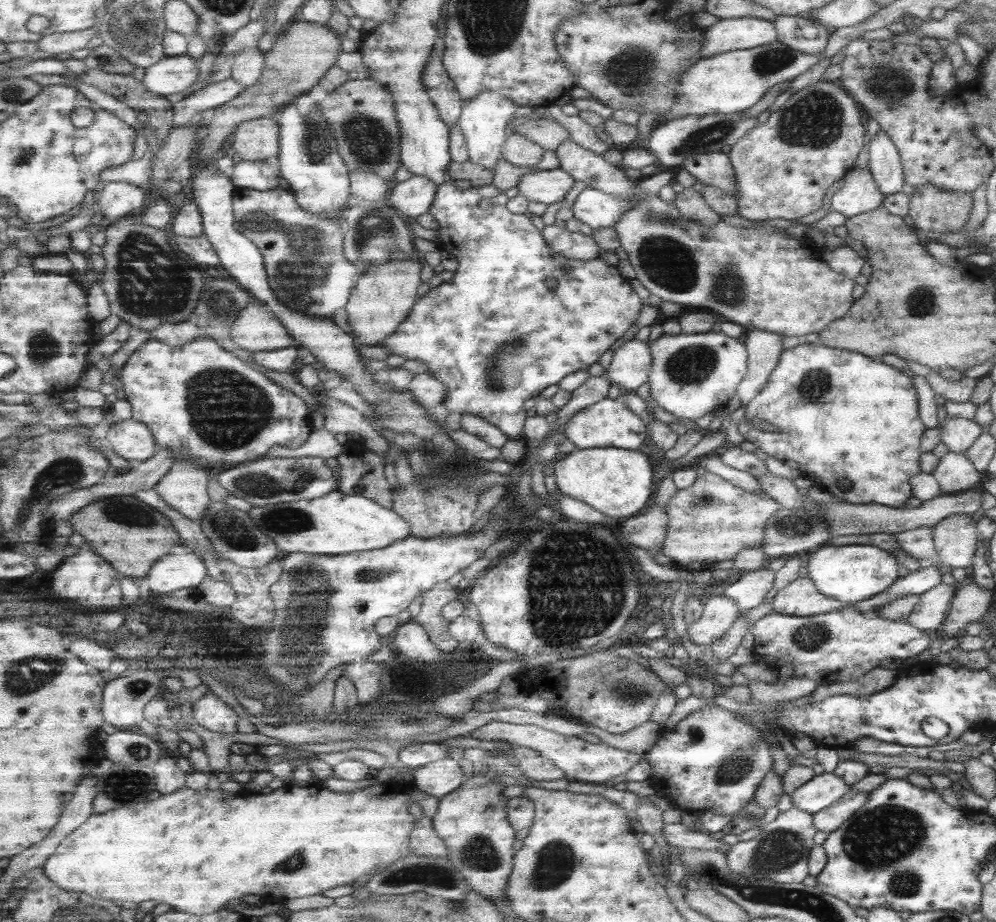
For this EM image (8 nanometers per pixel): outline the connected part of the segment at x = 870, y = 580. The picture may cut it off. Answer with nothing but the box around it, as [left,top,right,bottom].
[808,545,900,603]

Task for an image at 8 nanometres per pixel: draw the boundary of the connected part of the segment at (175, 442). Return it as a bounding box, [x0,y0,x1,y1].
[121,338,315,470]

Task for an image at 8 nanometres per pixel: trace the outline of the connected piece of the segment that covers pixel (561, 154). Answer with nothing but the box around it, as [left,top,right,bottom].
[555,139,639,196]

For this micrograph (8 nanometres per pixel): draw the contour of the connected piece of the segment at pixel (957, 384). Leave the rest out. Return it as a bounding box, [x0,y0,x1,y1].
[906,362,978,402]

